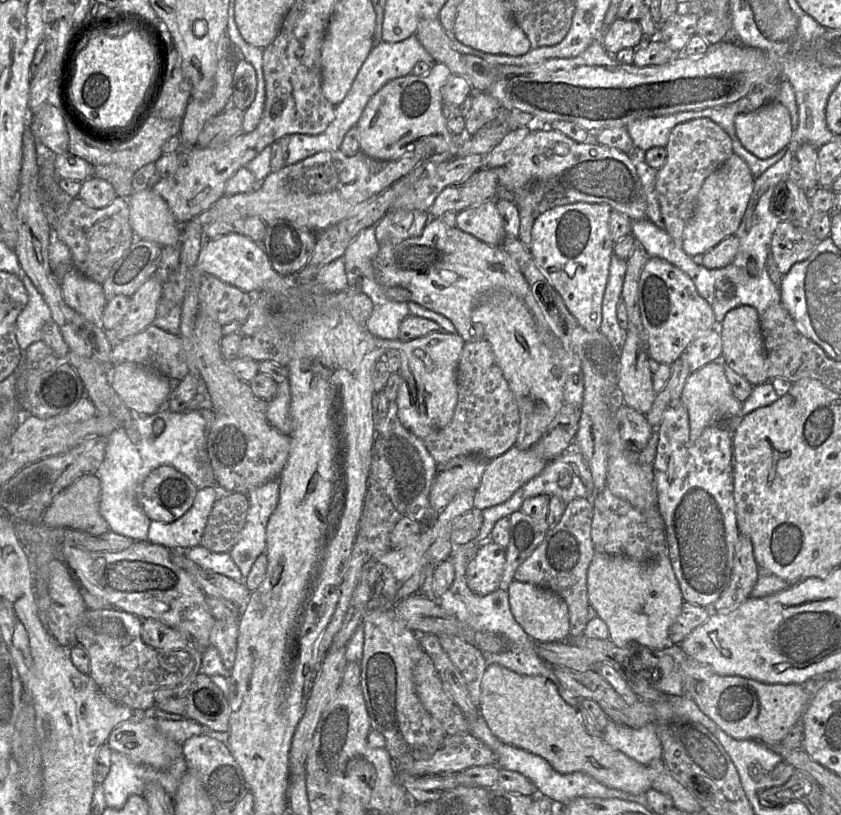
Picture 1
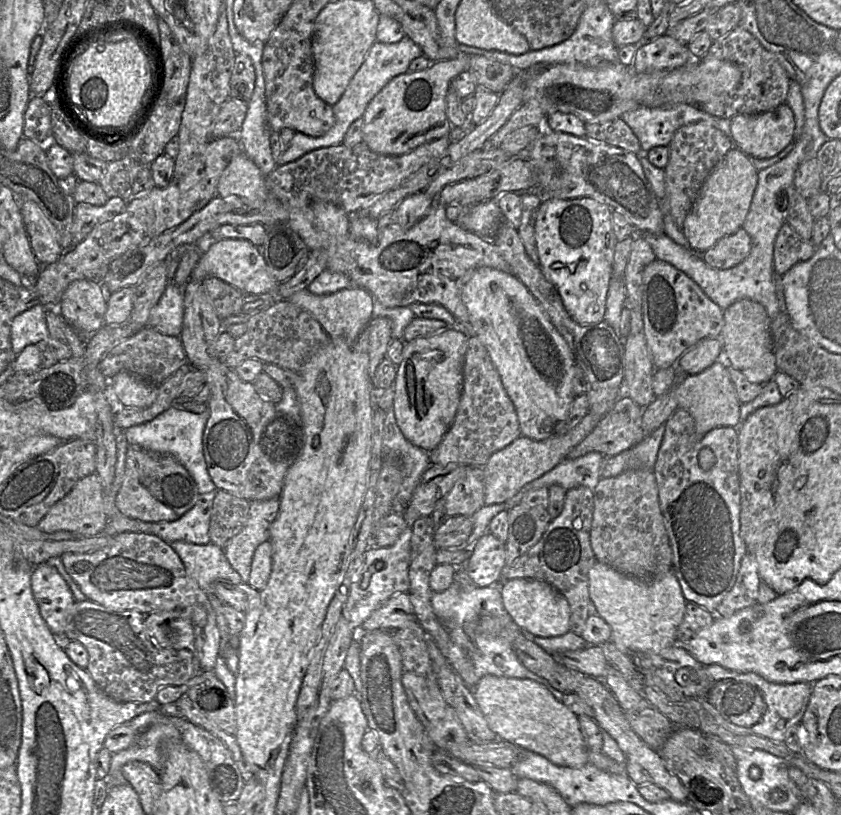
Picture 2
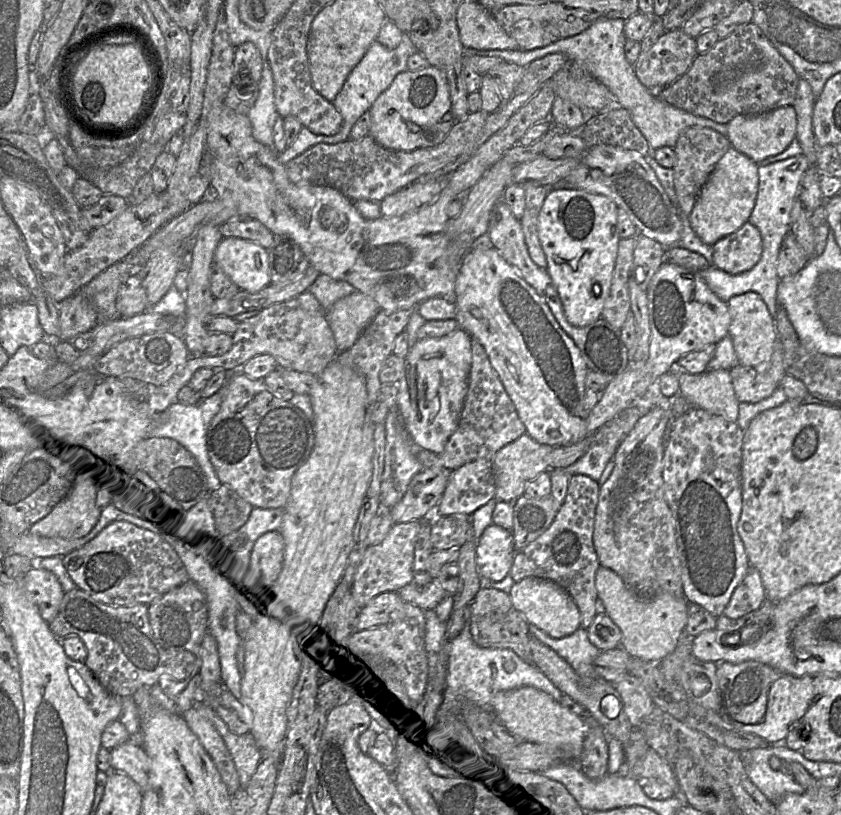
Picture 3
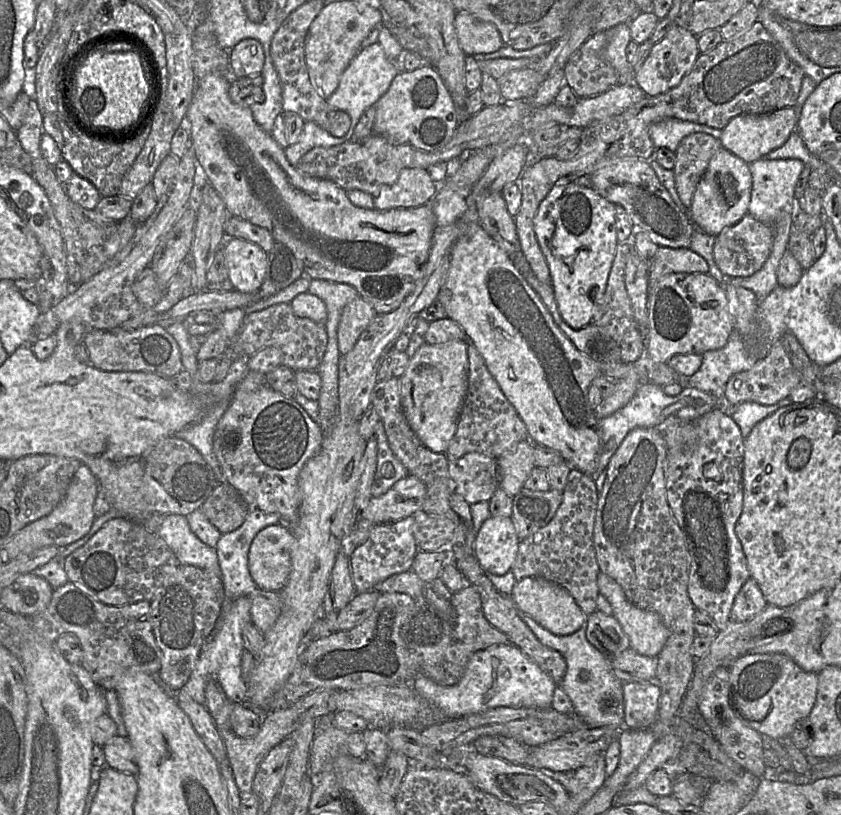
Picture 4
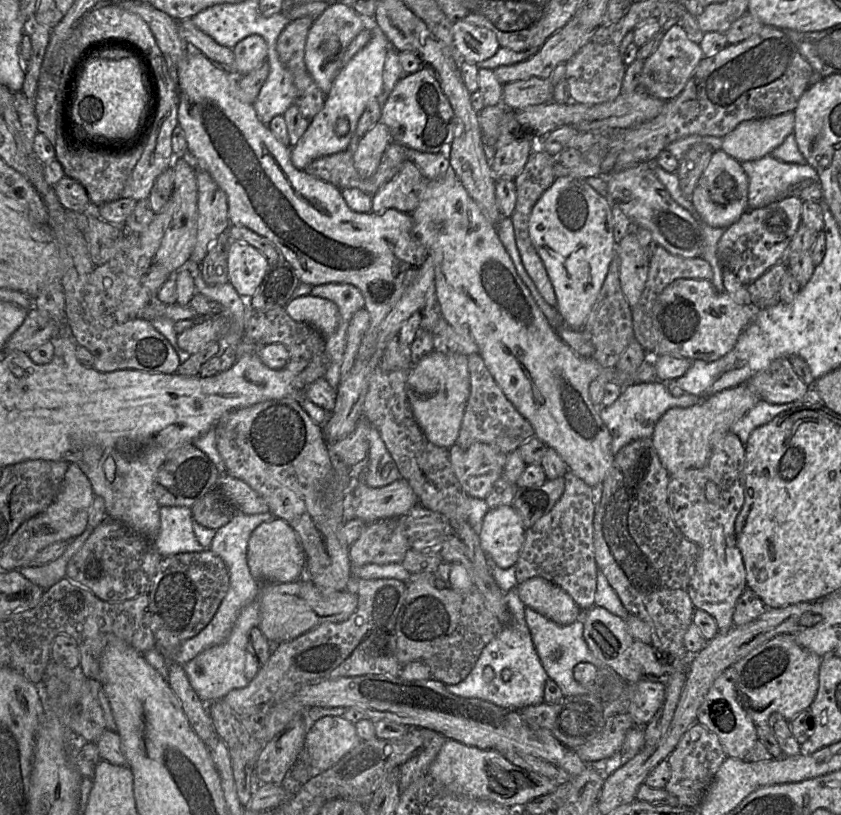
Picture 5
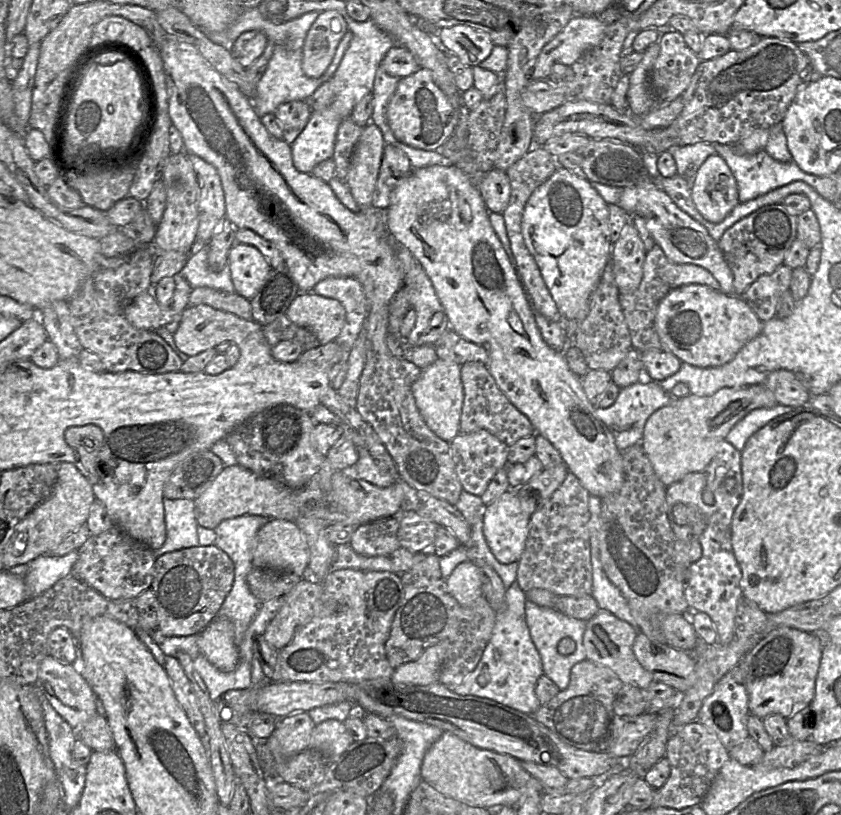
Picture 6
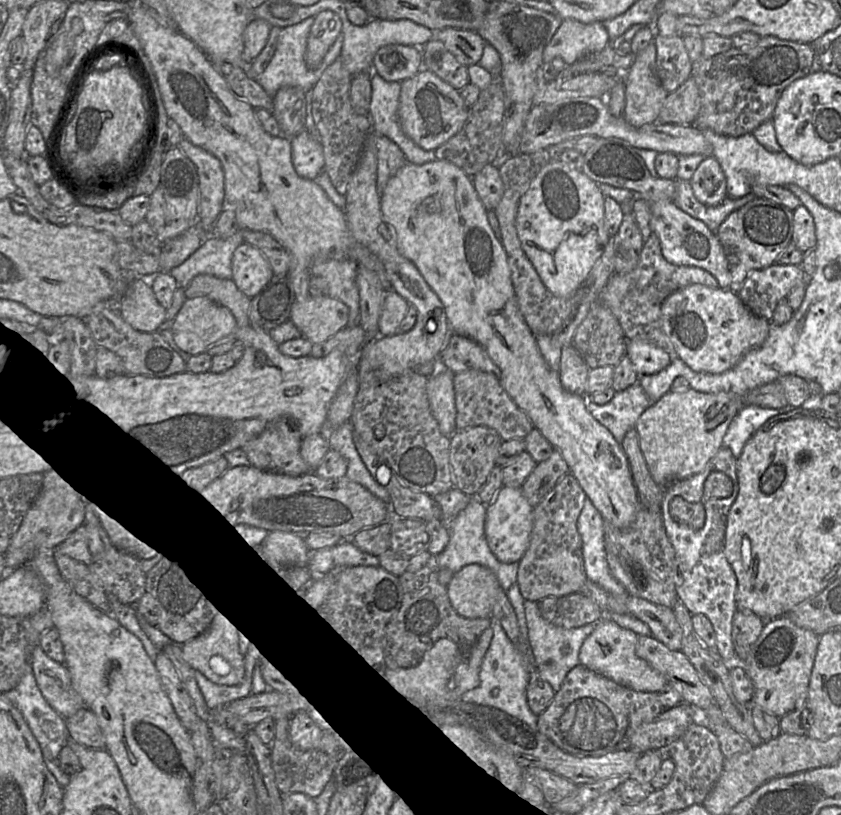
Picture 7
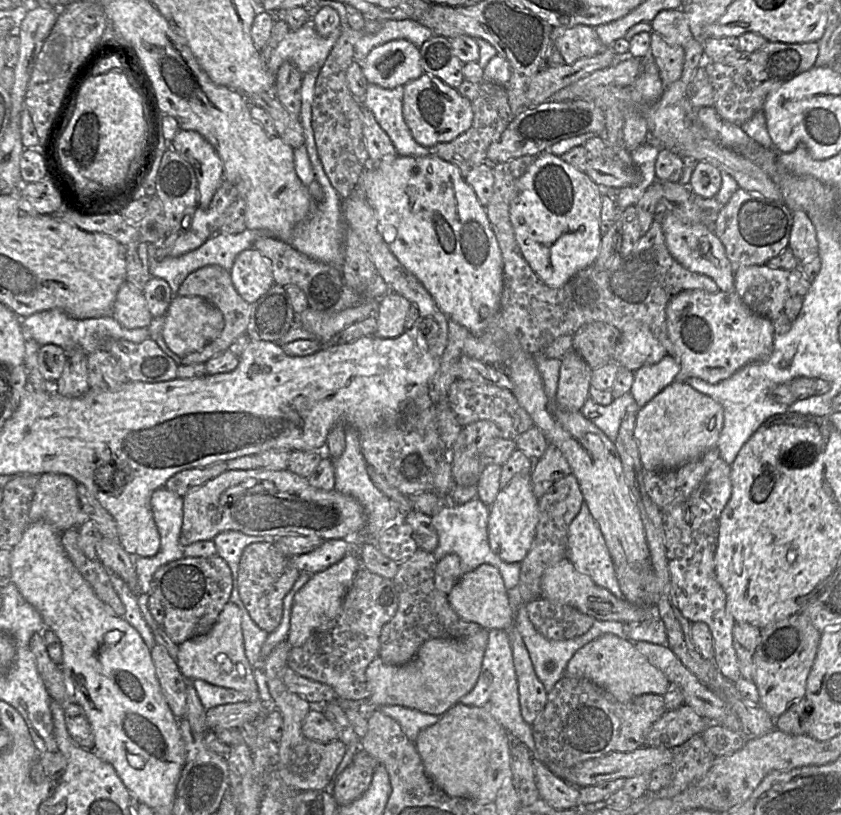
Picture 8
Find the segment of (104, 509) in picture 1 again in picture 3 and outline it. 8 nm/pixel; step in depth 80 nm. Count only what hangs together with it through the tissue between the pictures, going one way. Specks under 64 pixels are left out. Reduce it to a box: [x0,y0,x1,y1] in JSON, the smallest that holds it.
[148,386,225,492]

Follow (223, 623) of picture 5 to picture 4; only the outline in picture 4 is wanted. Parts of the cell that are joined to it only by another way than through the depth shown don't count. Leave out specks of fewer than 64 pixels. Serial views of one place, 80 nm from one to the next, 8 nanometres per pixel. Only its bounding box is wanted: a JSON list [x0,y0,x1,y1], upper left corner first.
[215,508,282,606]

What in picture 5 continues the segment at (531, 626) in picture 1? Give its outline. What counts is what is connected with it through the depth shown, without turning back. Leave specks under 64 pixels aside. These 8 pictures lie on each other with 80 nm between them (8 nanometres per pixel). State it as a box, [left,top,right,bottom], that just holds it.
[516,577,585,625]

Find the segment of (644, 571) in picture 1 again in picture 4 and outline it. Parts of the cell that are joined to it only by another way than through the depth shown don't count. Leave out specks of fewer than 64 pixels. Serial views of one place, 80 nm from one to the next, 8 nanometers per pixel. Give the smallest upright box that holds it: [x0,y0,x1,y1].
[597,572,669,657]

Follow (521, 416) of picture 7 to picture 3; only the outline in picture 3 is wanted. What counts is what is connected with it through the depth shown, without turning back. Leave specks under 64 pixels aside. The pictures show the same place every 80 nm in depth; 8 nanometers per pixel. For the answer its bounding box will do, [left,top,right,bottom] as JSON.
[439,339,525,471]

